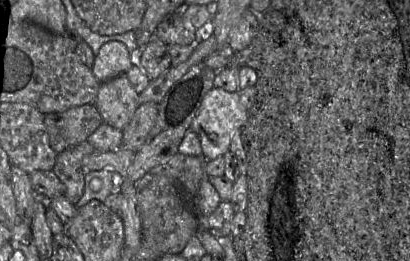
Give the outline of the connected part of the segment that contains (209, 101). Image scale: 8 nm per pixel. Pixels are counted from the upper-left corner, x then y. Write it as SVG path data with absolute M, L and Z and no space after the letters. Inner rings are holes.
M213 88L203 98L197 116L191 123L189 130L195 132L201 142L203 157L207 161L223 157L230 151L234 131L243 129L248 120L248 111L240 104L238 92L229 93L220 88Z

